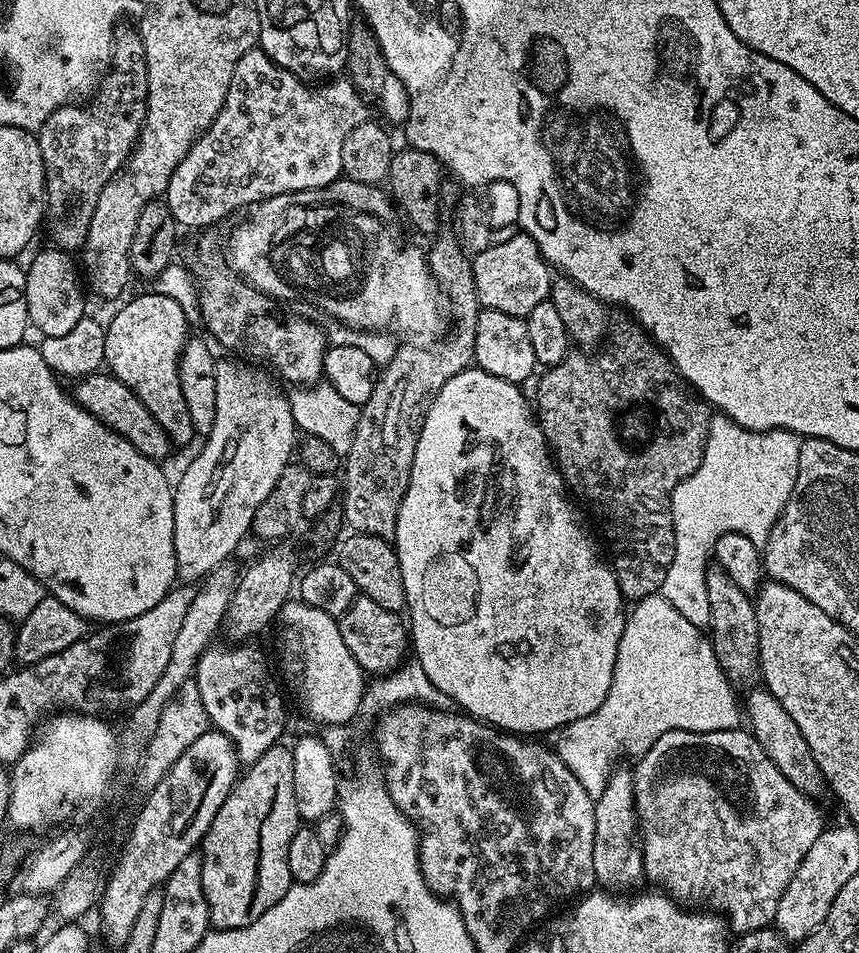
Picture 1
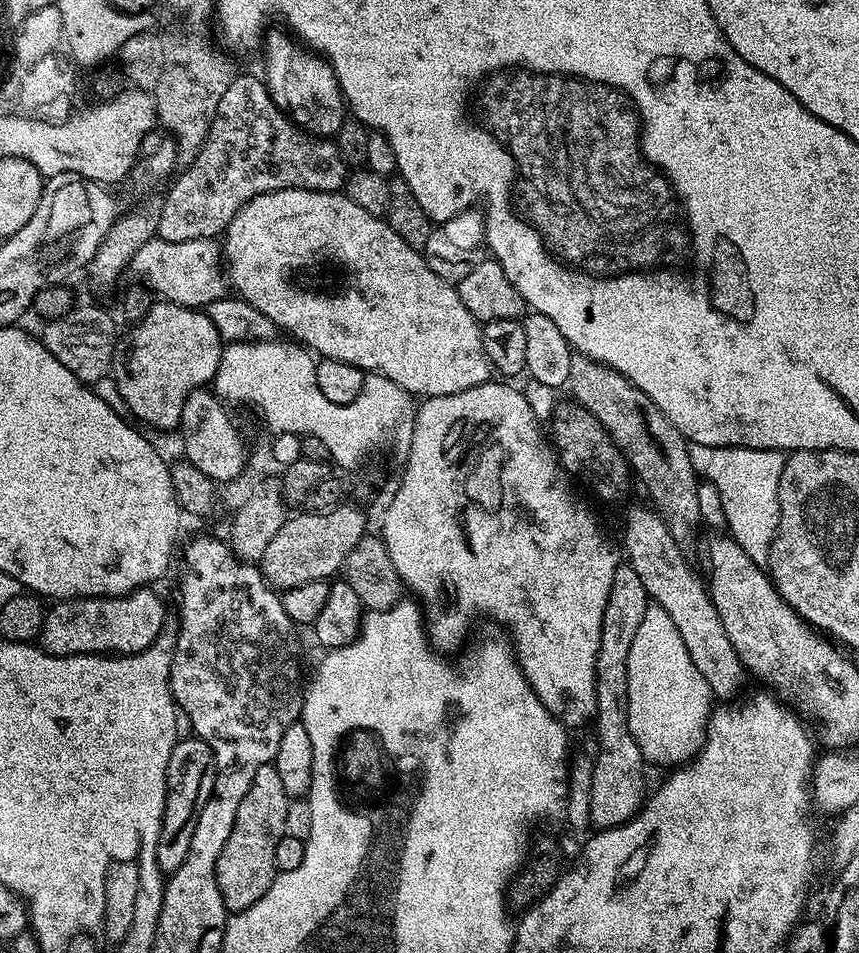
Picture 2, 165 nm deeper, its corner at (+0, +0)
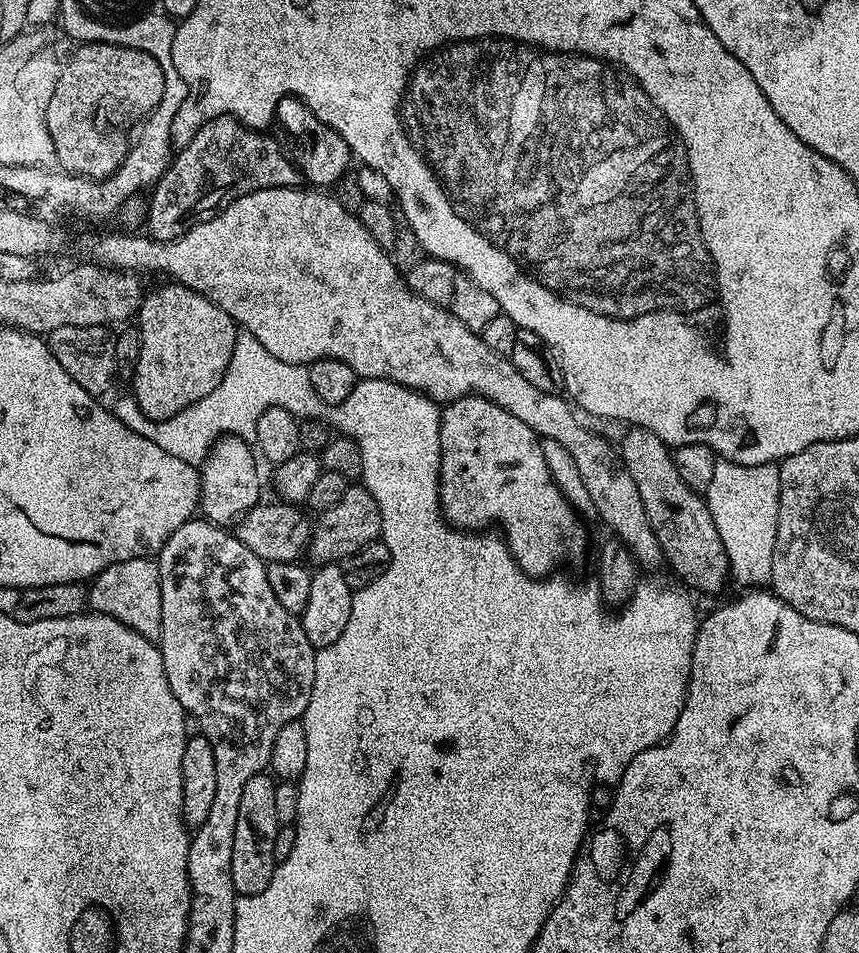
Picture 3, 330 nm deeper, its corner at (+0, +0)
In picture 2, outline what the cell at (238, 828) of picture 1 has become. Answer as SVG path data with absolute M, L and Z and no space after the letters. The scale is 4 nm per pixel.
M275 763L262 766L258 774L254 774L254 782L250 782L246 798L242 798L238 805L238 818L234 818L234 830L230 830L230 838L226 838L222 854L218 854L218 890L229 913L241 912L254 906L254 902L258 902L258 898L262 898L262 894L270 890L274 878L278 875L274 862L274 846L278 846L280 839L285 836L289 799Z

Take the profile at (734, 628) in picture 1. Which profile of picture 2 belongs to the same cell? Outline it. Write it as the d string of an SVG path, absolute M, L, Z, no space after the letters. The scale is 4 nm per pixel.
M573 355L567 387L572 388L571 399L594 414L594 418L598 418L608 431L610 438L619 446L620 453L626 457L635 479L637 476L648 487L651 507L664 519L668 533L677 546L691 549L697 525L700 524L700 511L699 481L690 458L689 441L664 417L662 410L646 398L642 390L635 388L620 372L588 356Z

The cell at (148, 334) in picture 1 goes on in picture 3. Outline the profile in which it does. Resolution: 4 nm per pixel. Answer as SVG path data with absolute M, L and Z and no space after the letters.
M179 282L165 283L165 288L156 288L147 293L140 304L138 327L142 338L142 354L138 354L136 373L130 381L130 394L138 402L142 414L150 419L165 420L206 398L218 382L226 374L226 366L230 366L230 354L234 354L234 342L238 335L238 325L214 302L210 302L202 294L185 288Z

